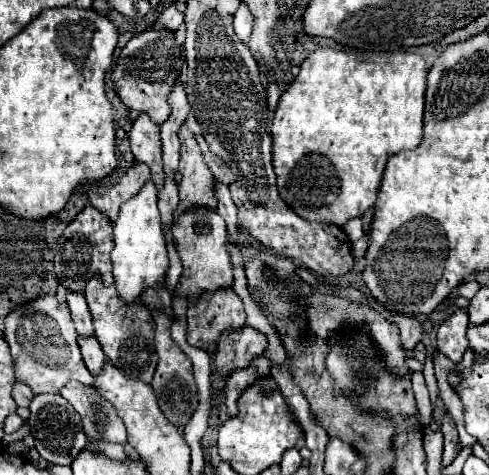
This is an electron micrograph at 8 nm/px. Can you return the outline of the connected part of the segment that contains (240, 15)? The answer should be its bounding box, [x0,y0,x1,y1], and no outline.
[234,2,252,44]

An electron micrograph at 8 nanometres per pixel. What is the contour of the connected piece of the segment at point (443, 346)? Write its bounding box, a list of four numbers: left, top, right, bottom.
[438,310,468,364]

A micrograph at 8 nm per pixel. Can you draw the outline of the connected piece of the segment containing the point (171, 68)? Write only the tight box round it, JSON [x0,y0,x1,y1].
[110,30,182,124]

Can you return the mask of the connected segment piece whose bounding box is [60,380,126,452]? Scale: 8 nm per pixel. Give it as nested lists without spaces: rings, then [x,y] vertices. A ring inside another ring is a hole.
[[[72,380],[60,390],[60,394],[80,414],[88,438],[88,450],[102,452],[100,440],[126,444],[126,428],[122,426],[118,414],[114,414],[114,406],[110,406],[110,402],[104,402],[104,398],[98,392],[94,392],[92,386],[84,386]]]

